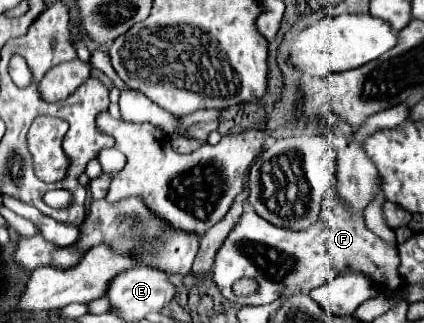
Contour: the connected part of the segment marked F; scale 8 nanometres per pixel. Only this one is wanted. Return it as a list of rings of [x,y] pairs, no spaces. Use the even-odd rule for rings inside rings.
[[[332,187],[328,195],[324,195],[320,219],[316,221],[316,225],[304,231],[288,231],[284,227],[276,227],[256,215],[252,207],[246,207],[240,223],[236,223],[236,227],[230,231],[224,245],[220,247],[214,259],[212,273],[216,285],[226,299],[240,305],[268,305],[282,297],[282,293],[286,299],[298,293],[310,293],[314,287],[332,281],[346,269],[360,271],[362,275],[372,279],[376,287],[396,291],[404,287],[398,267],[398,245],[384,243],[384,239],[372,233],[366,227],[364,217],[348,211],[346,203],[340,201],[336,187]],[[242,277],[254,279],[258,283],[258,291],[244,297],[234,295],[232,285]]]

